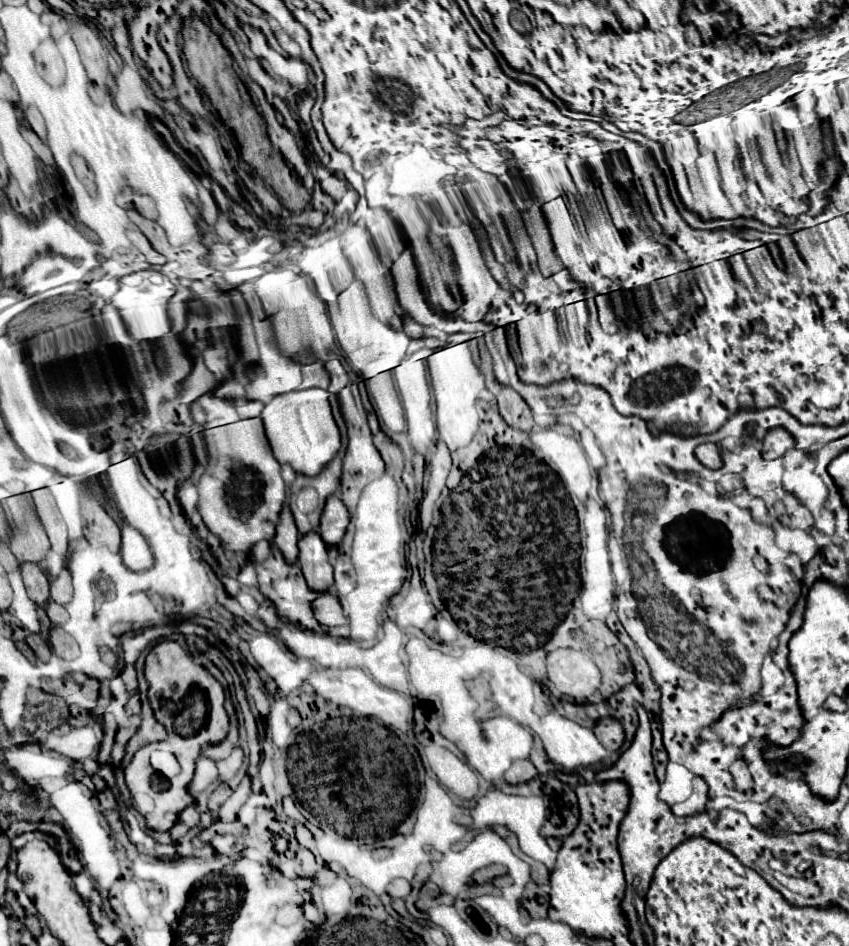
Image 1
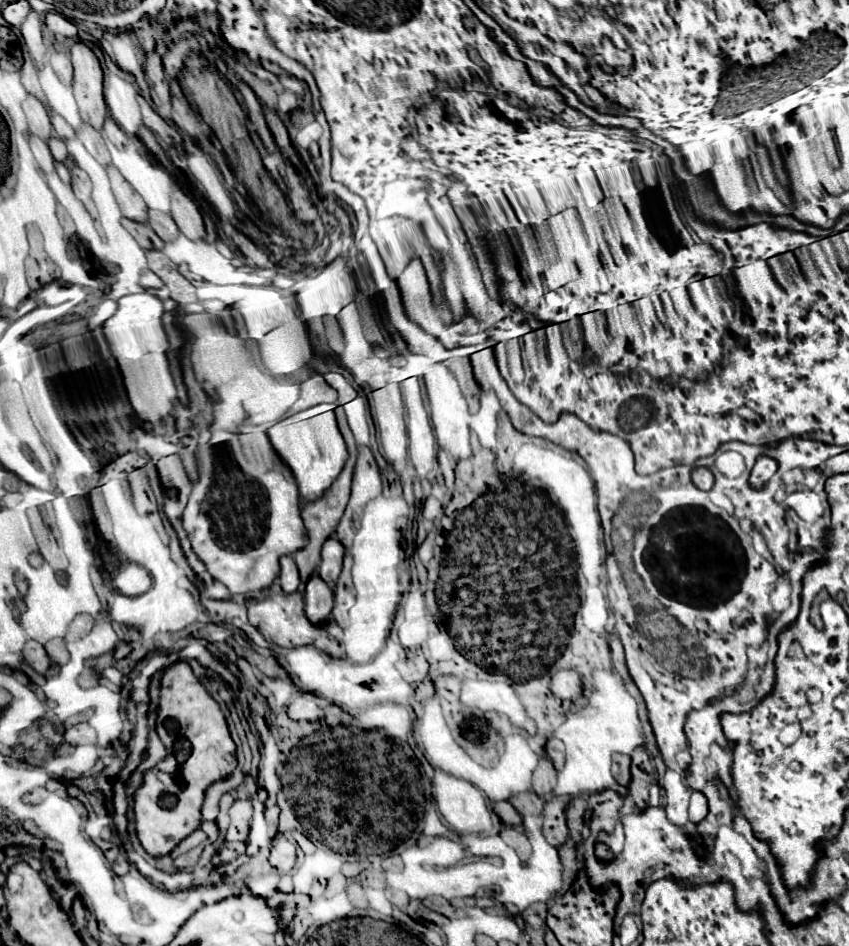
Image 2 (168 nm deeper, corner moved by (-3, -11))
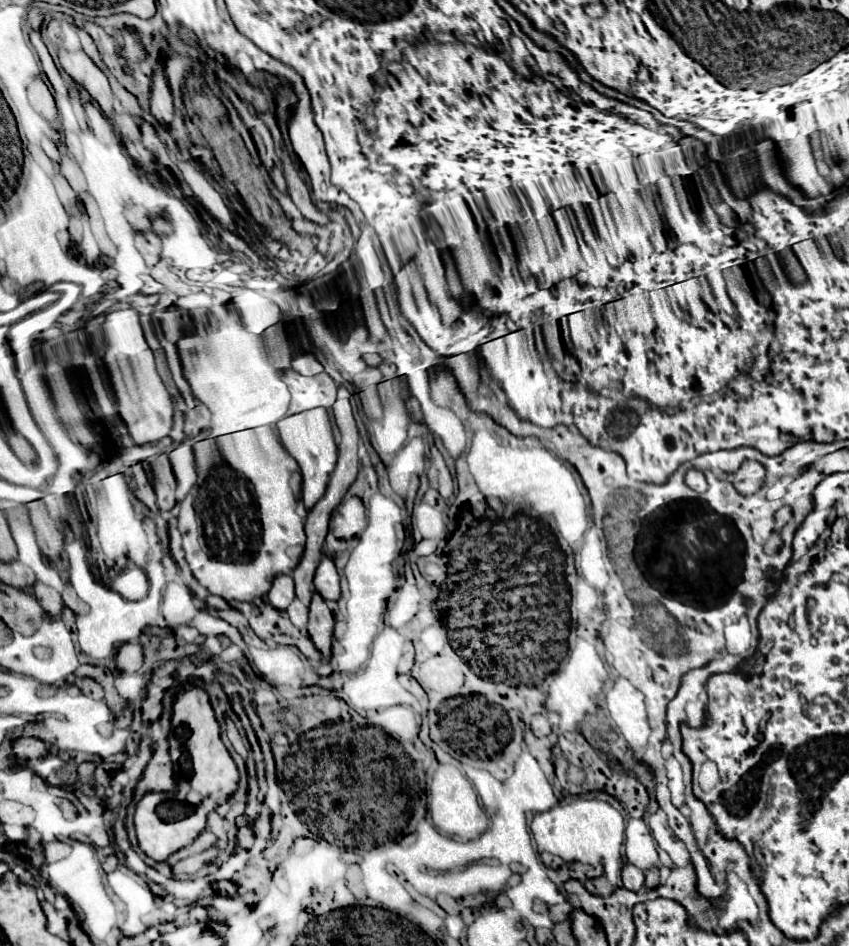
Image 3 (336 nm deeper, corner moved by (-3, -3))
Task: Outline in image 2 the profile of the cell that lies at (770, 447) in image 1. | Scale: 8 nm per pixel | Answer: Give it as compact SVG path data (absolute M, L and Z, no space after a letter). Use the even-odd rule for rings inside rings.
M761 455L761 457L757 459L753 471L751 471L749 483L751 483L753 487L763 487L763 485L775 475L777 467L779 467L779 465L775 463L775 459L771 459L769 455Z

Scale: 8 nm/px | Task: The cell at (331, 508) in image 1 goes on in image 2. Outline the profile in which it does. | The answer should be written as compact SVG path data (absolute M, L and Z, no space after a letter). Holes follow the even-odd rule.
M333 535L327 539L327 543L323 543L323 551L321 551L321 565L319 565L319 575L321 579L325 579L331 587L335 585L341 567L343 567L343 553L345 547L341 545L341 541Z

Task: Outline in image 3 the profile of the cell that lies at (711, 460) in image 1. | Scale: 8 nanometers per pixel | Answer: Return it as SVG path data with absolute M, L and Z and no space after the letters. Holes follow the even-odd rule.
M697 469L687 471L687 475L685 475L685 483L687 483L687 487L691 487L693 491L699 491L699 493L703 493L703 491L707 489L705 475L703 475L701 471L697 471Z

